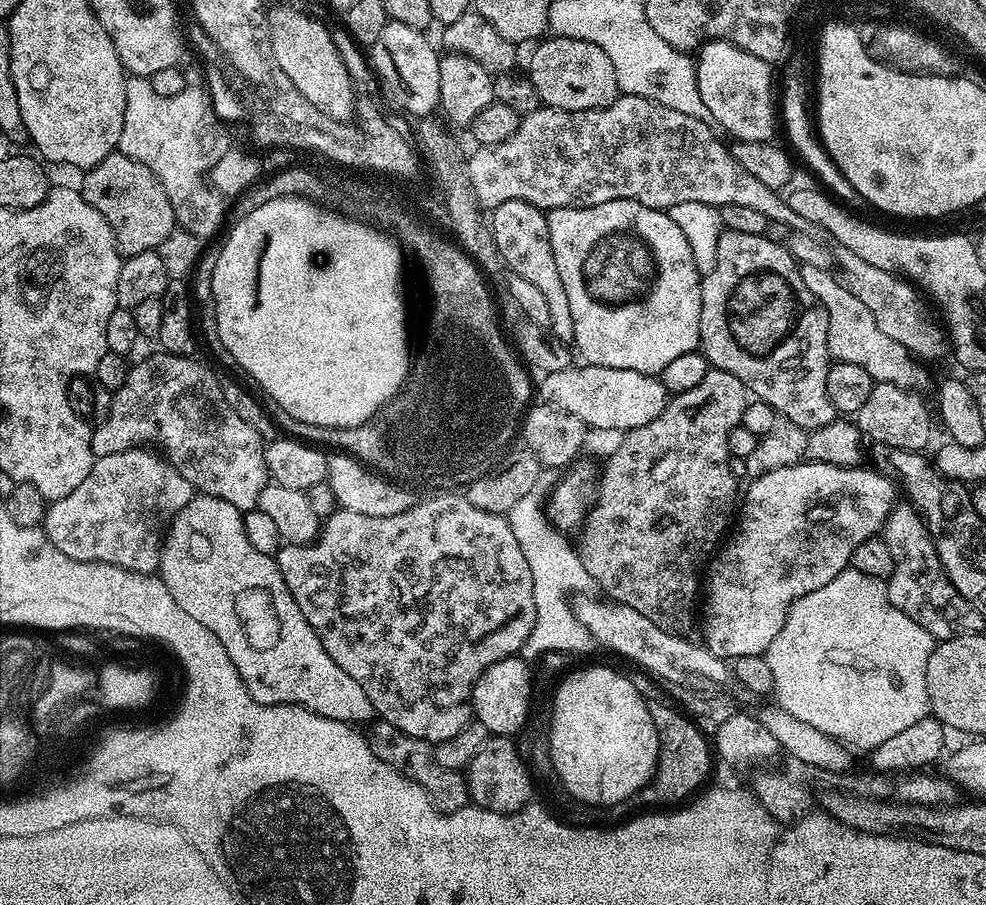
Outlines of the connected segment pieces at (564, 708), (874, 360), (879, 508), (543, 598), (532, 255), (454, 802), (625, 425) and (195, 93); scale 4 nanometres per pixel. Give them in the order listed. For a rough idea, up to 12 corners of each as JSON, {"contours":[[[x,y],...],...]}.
{"contours":[[[612,668],[555,689],[550,764],[584,804],[656,774],[648,700]],[[800,264],[828,355],[913,390],[924,372],[831,271]],[[883,471],[755,477],[706,568],[715,656],[765,655],[898,503]],[[541,471],[506,514],[534,578],[534,630],[519,655],[584,652],[594,641],[569,594],[590,584],[546,511]],[[491,209],[494,252],[531,282],[548,328],[572,340],[570,302],[550,246],[545,209]],[[373,719],[374,755],[422,786],[439,811],[469,807],[467,775],[435,747]],[[597,364],[547,373],[543,403],[617,434],[654,422],[659,375]],[[129,75],[118,150],[154,170],[181,229],[225,227],[228,152],[209,93]]]}

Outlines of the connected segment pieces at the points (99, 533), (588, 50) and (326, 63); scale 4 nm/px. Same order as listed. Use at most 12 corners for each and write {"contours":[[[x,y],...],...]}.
{"contours":[[[159,451],[93,459],[43,529],[75,560],[152,574],[194,489]],[[549,35],[526,75],[541,105],[598,110],[622,95],[594,42]],[[273,14],[272,60],[324,112],[355,106],[330,28]]]}

